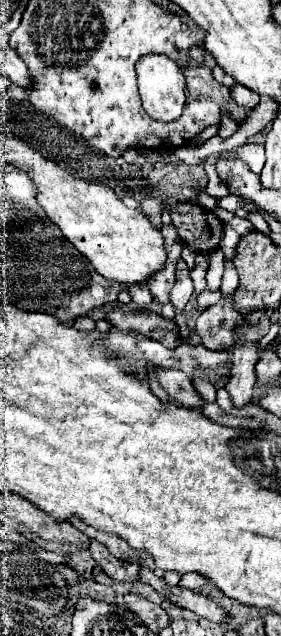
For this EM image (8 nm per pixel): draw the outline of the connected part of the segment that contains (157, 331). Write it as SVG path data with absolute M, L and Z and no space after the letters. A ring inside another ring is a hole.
M114 308L106 320L114 326L120 328L122 332L140 332L146 338L158 340L160 344L164 344L166 348L176 348L178 346L178 326L172 320L166 320L164 316L156 314L156 312L128 312L122 308ZM174 328L176 328L176 336L174 336Z

